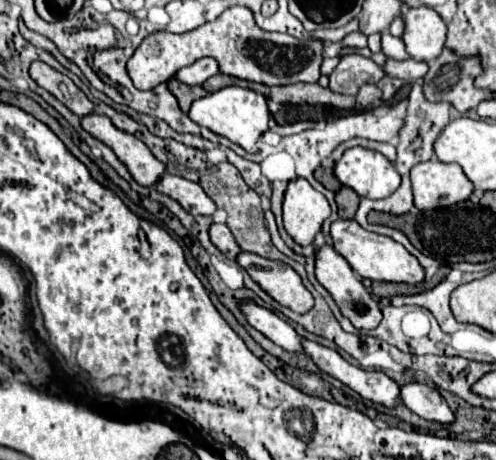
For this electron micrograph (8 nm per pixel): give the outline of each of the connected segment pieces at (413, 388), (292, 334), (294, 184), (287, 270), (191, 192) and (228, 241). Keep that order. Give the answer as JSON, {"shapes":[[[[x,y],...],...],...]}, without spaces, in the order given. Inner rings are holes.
{"shapes":[[[[410,383],[410,385],[402,385],[400,391],[402,391],[400,393],[402,403],[418,417],[426,421],[436,421],[442,425],[454,423],[454,413],[448,407],[448,403],[442,399],[438,389],[422,383]]],[[[242,301],[240,309],[246,315],[248,323],[256,331],[260,331],[264,337],[268,337],[272,343],[276,343],[278,347],[290,353],[304,353],[302,337],[296,333],[296,329],[288,321],[280,319],[278,315],[274,315],[264,307],[258,307],[252,301]]],[[[294,179],[288,183],[282,203],[282,221],[286,233],[298,245],[310,245],[328,217],[330,205],[326,197],[312,189],[306,179]]],[[[246,251],[236,257],[236,263],[246,269],[248,275],[282,307],[288,307],[296,313],[306,313],[312,309],[314,297],[302,285],[300,275],[286,263],[264,259]]],[[[164,173],[160,181],[156,181],[154,189],[162,195],[168,195],[170,199],[178,201],[184,211],[190,215],[212,215],[216,211],[214,201],[202,191],[202,187],[194,181],[188,181],[178,175]]],[[[212,223],[210,229],[210,241],[228,257],[228,259],[234,259],[238,253],[240,253],[240,247],[236,245],[230,229],[224,225],[224,223]]]]}

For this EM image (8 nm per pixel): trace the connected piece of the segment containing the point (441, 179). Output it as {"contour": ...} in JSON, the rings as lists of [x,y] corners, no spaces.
{"contour":[[[438,159],[418,163],[410,171],[414,205],[420,211],[450,207],[466,201],[474,191],[474,185],[466,179],[458,165],[446,165]]]}

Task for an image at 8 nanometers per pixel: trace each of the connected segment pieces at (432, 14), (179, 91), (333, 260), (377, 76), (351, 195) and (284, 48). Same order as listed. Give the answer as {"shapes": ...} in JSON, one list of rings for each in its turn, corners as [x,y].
{"shapes":[[[[430,7],[408,9],[404,15],[404,35],[402,41],[412,59],[430,63],[434,61],[446,41],[446,25],[442,17]]],[[[168,81],[166,83],[168,85],[168,89],[170,89],[170,93],[178,99],[178,105],[180,105],[180,111],[182,113],[186,113],[188,109],[190,109],[190,105],[192,105],[192,101],[196,99],[196,95],[192,93],[192,87],[188,87],[188,85],[180,85],[178,81]]],[[[324,245],[316,253],[316,279],[332,295],[332,299],[336,301],[338,309],[342,311],[342,315],[346,319],[350,319],[350,323],[356,329],[374,329],[382,321],[382,313],[378,309],[378,303],[366,291],[366,287],[362,285],[362,281],[356,277],[356,273],[348,265],[348,261],[340,253],[336,253],[332,245]]],[[[346,55],[330,75],[330,89],[334,93],[356,95],[364,83],[378,83],[382,77],[382,67],[372,59],[362,55]]],[[[342,187],[336,193],[336,205],[338,205],[340,219],[352,219],[358,209],[358,201],[360,201],[360,197],[350,187]]],[[[234,5],[228,7],[218,19],[204,23],[188,33],[148,35],[128,59],[126,69],[136,89],[154,89],[156,85],[172,79],[180,67],[190,65],[202,57],[216,59],[224,75],[246,81],[256,81],[264,85],[316,83],[320,77],[322,43],[312,39],[296,39],[284,33],[268,33],[256,25],[248,7]]]]}

